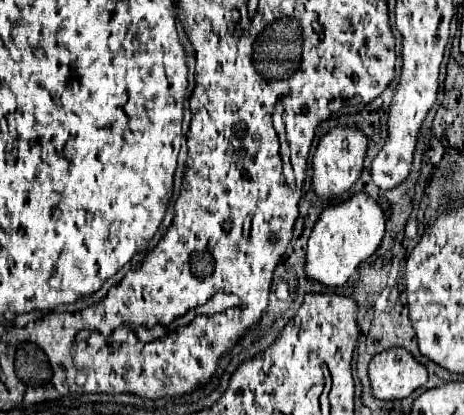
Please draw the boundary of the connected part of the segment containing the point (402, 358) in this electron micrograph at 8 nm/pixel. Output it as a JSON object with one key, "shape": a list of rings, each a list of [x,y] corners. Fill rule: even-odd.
{"shape":[[[395,347],[373,357],[369,363],[373,395],[379,399],[405,399],[429,379],[427,367],[407,349]]]}

